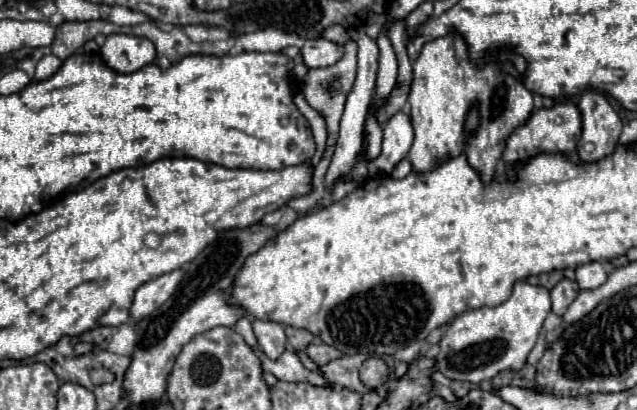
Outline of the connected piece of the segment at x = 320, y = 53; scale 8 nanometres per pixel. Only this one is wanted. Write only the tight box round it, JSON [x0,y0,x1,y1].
[301,39,343,69]

